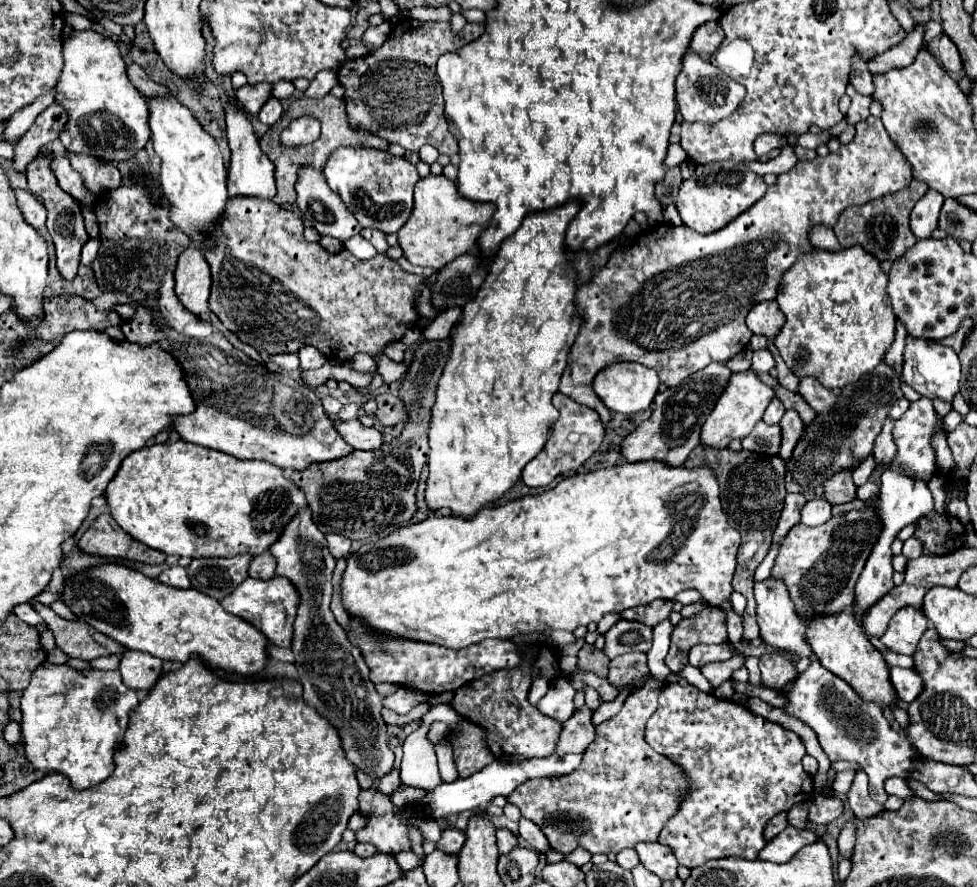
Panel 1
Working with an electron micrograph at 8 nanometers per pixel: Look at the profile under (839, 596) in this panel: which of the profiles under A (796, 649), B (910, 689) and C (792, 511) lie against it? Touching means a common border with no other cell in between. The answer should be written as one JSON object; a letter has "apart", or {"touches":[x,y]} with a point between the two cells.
{"A":{"touches":[790,597]},"B":"apart","C":{"touches":[788,530]}}

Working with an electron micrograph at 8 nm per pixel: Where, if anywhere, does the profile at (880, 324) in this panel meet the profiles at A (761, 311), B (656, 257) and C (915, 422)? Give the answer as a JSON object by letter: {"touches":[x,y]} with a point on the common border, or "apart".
{"A":{"touches":[784,320]},"B":{"touches":[790,267]},"C":"apart"}

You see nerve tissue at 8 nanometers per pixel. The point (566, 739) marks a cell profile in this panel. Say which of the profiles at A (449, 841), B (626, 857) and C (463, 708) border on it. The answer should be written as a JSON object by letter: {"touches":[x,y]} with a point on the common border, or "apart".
{"A":"apart","B":"apart","C":{"touches":[559,737]}}

